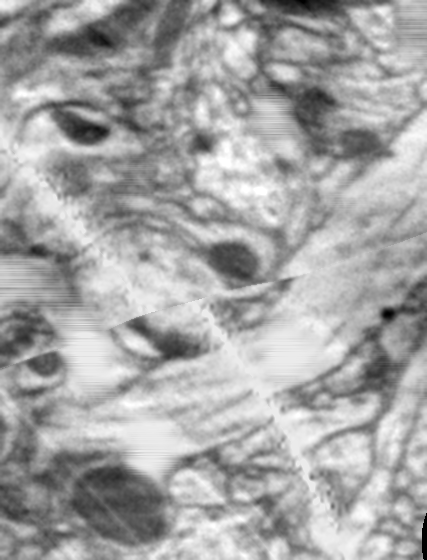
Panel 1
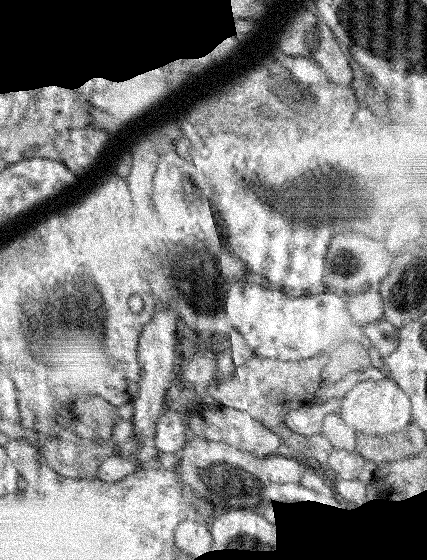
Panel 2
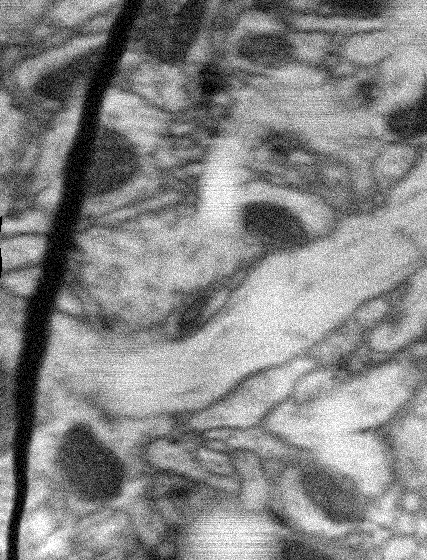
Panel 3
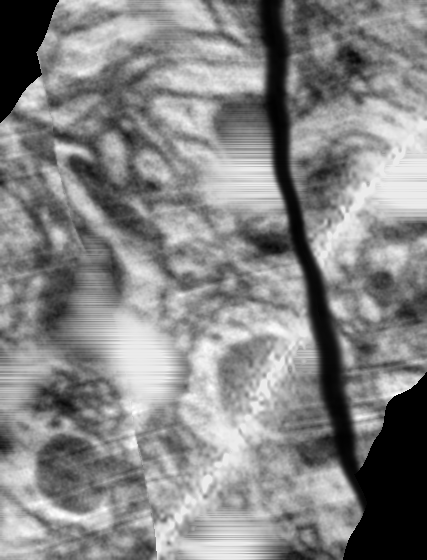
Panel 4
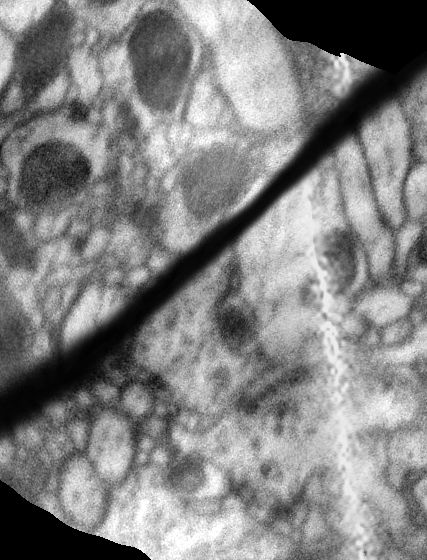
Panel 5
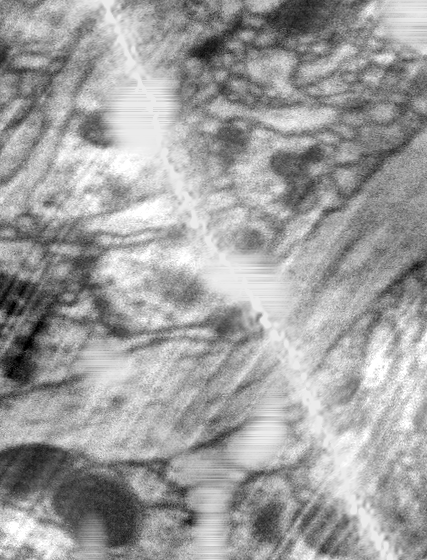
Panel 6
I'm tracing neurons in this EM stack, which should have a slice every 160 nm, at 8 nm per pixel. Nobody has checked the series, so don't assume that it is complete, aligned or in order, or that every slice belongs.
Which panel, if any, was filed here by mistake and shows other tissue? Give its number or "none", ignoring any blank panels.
2

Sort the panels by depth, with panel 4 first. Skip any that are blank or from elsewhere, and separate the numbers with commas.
4, 5, 3, 1, 6

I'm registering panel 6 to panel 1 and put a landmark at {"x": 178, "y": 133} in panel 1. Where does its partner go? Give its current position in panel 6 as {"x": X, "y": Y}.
{"x": 203, "y": 130}

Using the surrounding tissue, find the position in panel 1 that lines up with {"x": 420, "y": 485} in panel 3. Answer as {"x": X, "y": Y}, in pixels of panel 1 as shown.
{"x": 400, "y": 479}

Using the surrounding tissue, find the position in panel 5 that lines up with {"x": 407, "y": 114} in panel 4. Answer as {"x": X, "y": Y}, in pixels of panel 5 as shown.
{"x": 378, "y": 451}

